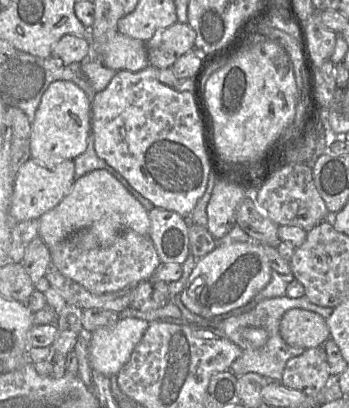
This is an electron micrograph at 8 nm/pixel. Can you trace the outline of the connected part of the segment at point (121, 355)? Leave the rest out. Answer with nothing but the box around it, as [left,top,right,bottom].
[90,318,149,377]

